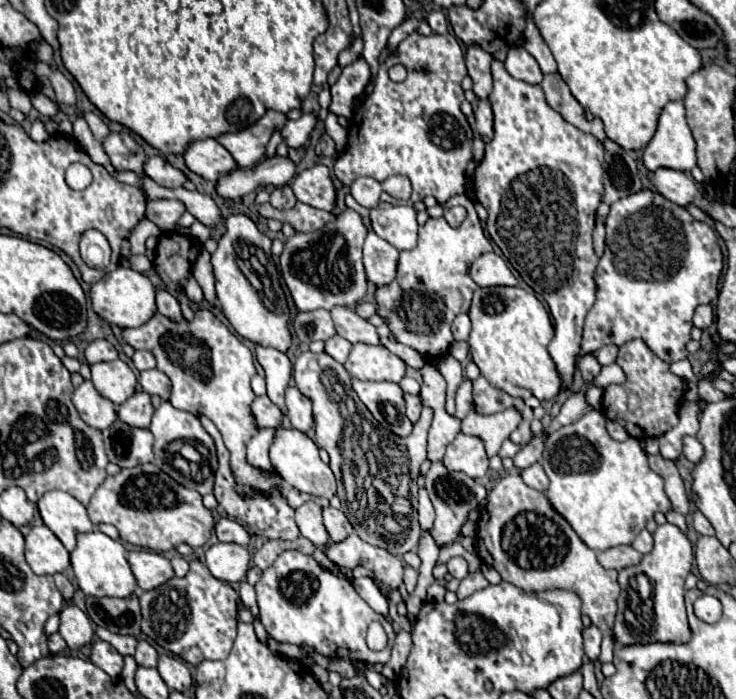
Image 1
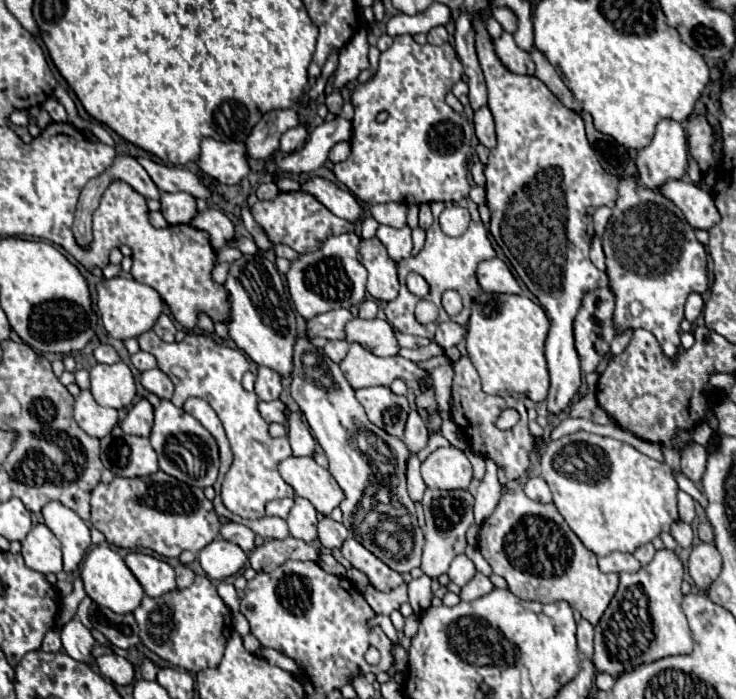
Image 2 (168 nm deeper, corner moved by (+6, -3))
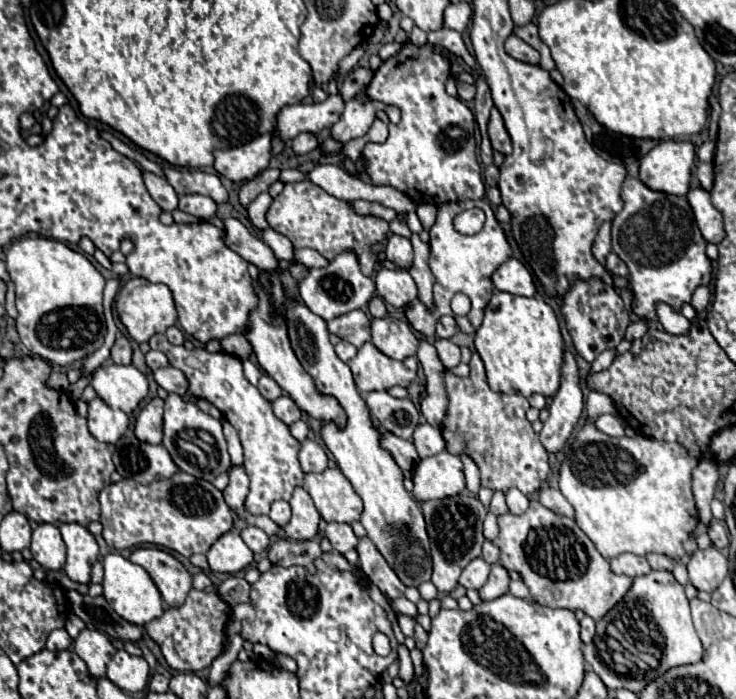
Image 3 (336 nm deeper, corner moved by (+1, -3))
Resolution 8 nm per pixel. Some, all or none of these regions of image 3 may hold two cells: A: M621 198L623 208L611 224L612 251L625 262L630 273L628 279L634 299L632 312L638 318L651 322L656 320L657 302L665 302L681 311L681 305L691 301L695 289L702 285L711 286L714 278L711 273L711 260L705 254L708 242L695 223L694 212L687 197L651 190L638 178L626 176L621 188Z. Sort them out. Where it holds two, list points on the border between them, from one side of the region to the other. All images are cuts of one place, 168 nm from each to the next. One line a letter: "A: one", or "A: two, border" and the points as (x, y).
A: one

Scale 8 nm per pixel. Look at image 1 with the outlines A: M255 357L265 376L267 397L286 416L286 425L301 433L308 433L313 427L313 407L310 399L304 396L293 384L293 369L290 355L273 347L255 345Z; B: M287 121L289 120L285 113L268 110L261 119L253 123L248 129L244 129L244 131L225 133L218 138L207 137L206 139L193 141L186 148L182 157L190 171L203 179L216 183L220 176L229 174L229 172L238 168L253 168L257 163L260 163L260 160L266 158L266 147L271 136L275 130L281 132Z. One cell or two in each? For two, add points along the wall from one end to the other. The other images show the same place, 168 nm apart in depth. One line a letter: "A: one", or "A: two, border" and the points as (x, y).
A: two, border (292, 383), (284, 391), (285, 414)
B: two, border (218, 138), (217, 140), (232, 156), (239, 167)

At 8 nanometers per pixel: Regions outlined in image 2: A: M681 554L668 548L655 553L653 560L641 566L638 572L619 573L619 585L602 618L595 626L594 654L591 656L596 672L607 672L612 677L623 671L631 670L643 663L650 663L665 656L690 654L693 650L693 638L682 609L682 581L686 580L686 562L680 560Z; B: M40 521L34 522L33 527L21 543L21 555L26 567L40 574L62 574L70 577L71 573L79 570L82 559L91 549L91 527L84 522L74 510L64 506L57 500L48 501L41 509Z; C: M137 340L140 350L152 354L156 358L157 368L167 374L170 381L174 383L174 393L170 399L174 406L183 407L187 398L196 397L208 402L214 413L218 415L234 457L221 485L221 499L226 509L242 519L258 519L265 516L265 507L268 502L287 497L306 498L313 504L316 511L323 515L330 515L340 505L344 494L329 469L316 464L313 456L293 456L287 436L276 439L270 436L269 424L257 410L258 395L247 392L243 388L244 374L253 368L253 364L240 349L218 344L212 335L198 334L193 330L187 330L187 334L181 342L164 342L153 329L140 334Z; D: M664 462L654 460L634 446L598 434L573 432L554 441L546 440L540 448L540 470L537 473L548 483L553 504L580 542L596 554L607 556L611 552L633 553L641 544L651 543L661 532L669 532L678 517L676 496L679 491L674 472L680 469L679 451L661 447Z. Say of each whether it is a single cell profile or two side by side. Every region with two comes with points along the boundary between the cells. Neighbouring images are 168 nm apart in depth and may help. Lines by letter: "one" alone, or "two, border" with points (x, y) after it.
A: one
B: two, border (39, 521), (59, 541), (63, 573)
C: two, border (292, 455), (283, 458), (277, 464), (277, 471), (292, 488), (295, 496)
D: one

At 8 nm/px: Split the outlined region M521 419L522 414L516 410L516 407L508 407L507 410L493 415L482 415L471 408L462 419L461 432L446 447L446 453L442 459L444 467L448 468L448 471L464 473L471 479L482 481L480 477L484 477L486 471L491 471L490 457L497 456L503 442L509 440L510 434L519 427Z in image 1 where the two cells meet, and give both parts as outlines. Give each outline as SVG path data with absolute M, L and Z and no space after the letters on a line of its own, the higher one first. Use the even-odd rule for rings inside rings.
M508 407L493 415L482 415L471 408L462 419L461 432L481 439L487 456L493 457L497 456L503 442L509 440L510 434L519 427L521 419L522 414L516 407Z
M459 432L445 451L442 463L448 471L464 473L477 481L482 481L480 477L484 477L486 471L491 471L490 457L477 437Z

